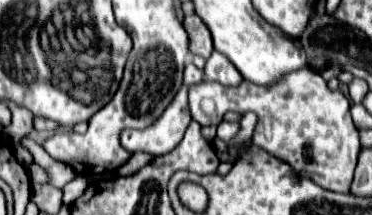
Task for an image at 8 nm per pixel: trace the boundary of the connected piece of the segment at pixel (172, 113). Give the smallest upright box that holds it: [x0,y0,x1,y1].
[120,87,192,155]

